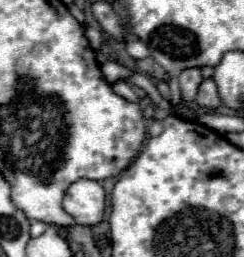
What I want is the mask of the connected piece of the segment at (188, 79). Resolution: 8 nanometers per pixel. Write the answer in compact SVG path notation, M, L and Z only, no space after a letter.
M191 67L191 69L185 69L179 73L179 87L181 87L181 95L183 95L183 101L191 103L197 95L197 87L199 83L203 81L201 77L201 69L199 67Z

